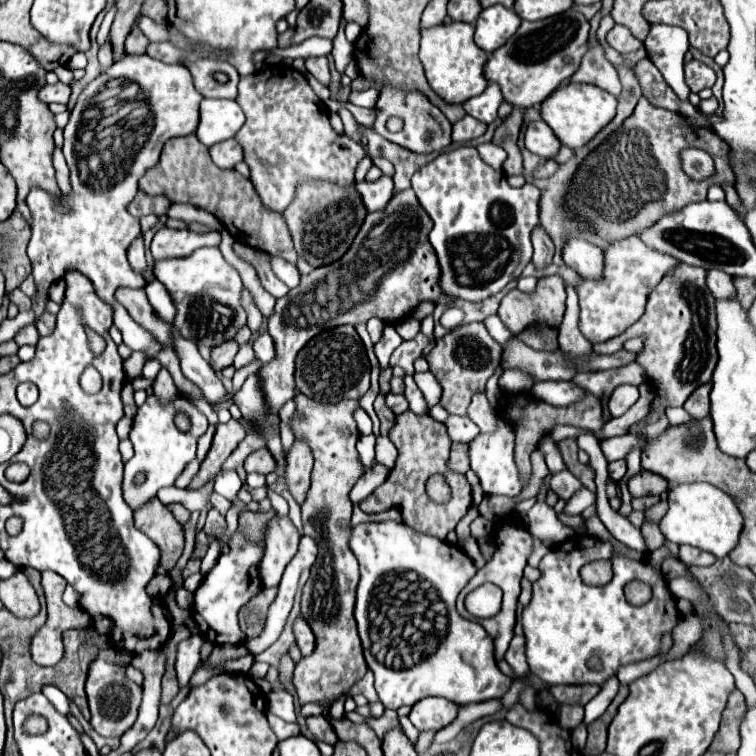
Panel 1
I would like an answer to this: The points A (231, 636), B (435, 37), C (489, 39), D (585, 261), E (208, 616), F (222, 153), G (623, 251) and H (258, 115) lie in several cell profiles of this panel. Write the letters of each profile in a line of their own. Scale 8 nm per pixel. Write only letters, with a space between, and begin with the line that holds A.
A E
B
C
D
F
G
H

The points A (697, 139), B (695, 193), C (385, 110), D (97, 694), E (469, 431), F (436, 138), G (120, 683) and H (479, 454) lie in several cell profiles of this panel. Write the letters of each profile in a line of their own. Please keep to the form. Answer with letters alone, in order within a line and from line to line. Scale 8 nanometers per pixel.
A B
C F
D G
E
H

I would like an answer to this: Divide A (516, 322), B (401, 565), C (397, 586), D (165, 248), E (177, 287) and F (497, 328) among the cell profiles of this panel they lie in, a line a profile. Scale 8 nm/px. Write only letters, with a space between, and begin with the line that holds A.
A
B C
D
E
F

